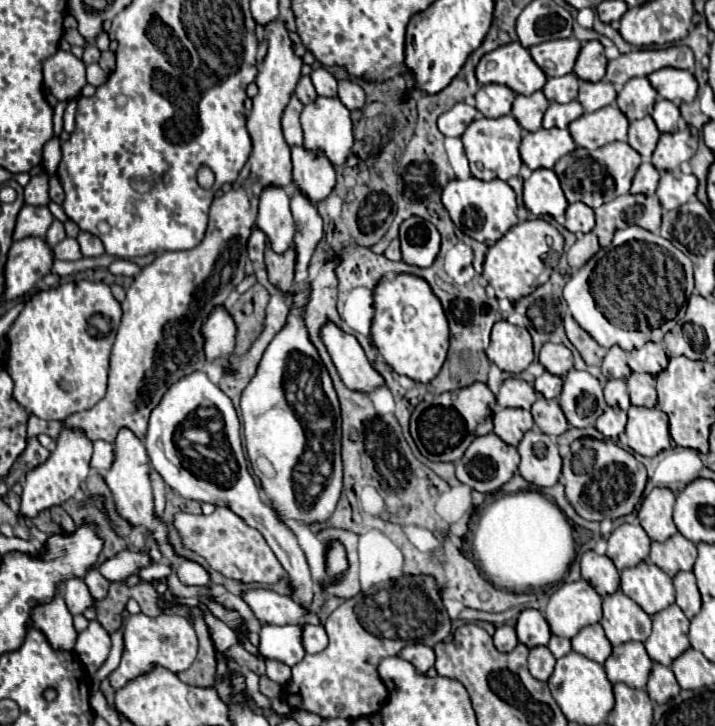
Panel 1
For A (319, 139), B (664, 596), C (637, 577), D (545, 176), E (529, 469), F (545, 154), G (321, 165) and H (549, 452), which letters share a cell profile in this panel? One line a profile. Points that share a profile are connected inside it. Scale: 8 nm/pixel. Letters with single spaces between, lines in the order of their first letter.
A
B C
D
E H
F
G

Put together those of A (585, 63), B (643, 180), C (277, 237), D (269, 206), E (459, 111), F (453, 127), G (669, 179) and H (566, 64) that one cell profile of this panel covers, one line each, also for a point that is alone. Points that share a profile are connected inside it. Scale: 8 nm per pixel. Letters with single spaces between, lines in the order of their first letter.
A
B
C D
E F
G
H

